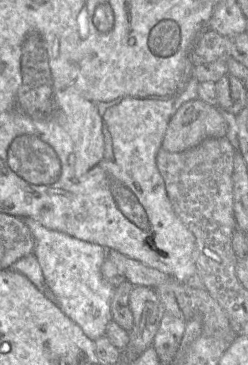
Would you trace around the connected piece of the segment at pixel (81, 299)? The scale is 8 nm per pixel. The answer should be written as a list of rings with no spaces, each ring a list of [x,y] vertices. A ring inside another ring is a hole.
[[[31,218],[20,219],[28,226],[35,241],[34,254],[45,278],[44,295],[75,322],[89,339],[96,341],[104,336],[112,320],[111,302],[115,289],[101,274],[107,250],[98,244],[48,229]]]

